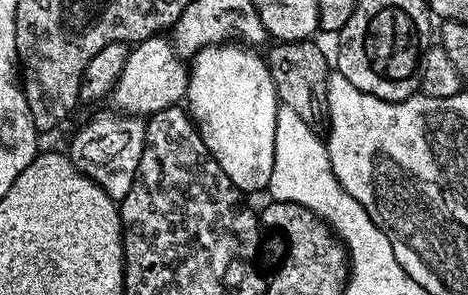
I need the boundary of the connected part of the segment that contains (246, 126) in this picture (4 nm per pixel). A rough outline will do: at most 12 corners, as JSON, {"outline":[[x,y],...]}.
{"outline":[[241,44],[191,59],[187,110],[246,195],[275,172],[268,61]]}

